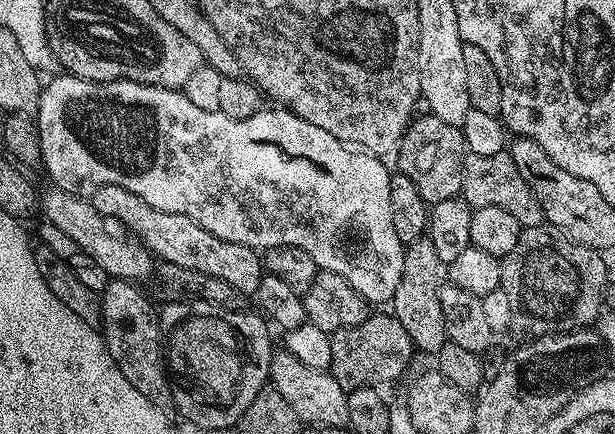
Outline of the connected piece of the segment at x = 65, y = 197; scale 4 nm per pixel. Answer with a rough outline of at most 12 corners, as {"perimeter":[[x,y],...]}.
{"perimeter":[[44,189],[42,217],[112,279],[143,284],[147,245],[86,197]]}

